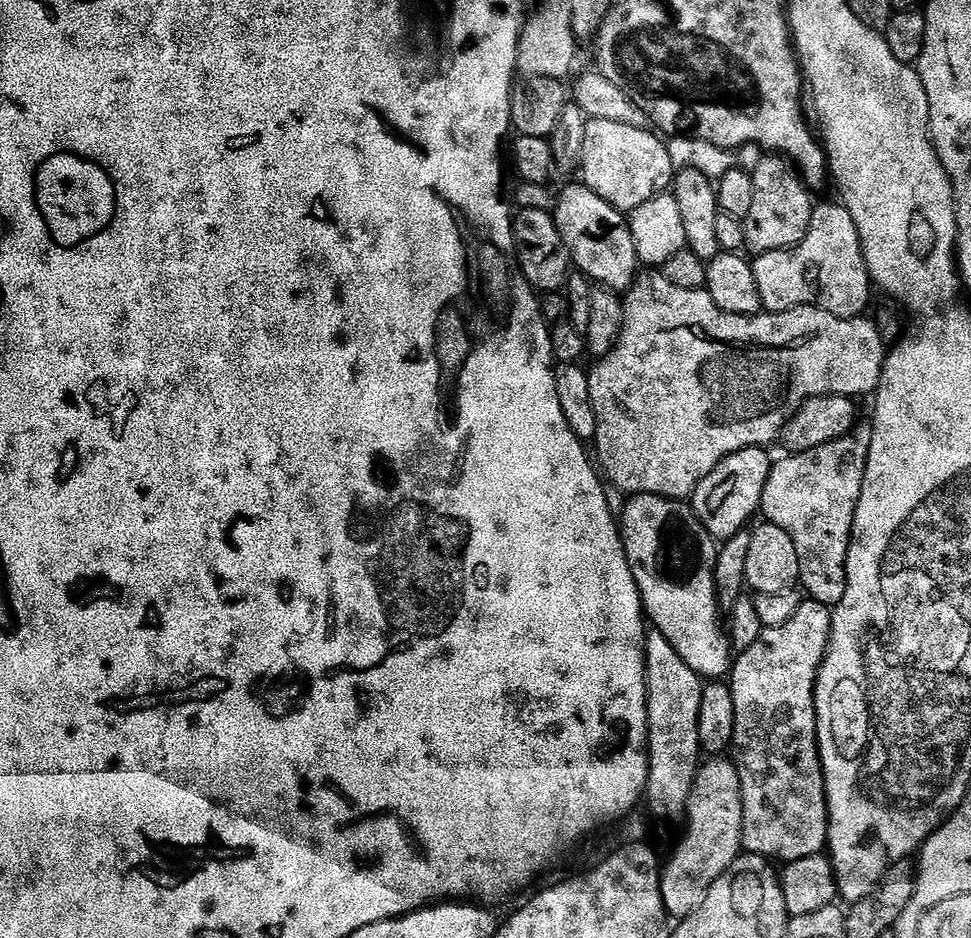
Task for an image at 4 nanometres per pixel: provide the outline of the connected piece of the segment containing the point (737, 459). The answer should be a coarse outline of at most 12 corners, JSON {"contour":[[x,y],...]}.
{"contour":[[764,448],[730,454],[692,493],[713,541],[749,527],[774,463]]}

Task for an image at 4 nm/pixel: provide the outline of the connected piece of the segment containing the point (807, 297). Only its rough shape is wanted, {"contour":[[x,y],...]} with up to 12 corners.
{"contour":[[843,203],[806,238],[751,261],[769,312],[854,320],[874,285]]}

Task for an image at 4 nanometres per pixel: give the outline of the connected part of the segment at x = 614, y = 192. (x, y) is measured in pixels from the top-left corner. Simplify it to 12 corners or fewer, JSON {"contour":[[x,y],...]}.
{"contour":[[632,124],[582,128],[579,175],[625,214],[667,193],[667,143]]}

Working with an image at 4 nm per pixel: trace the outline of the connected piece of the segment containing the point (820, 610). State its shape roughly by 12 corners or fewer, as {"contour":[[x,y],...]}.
{"contour":[[808,598],[735,657],[731,751],[745,853],[821,855],[816,676]]}

